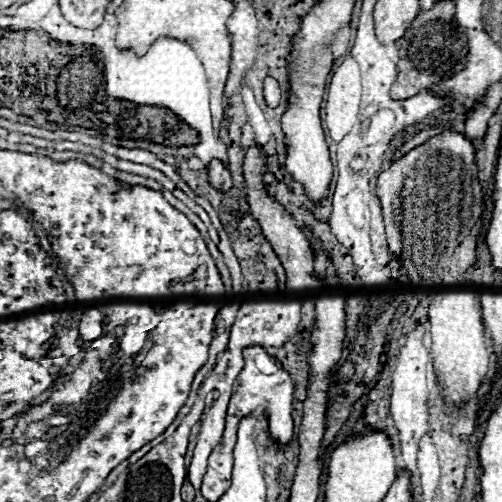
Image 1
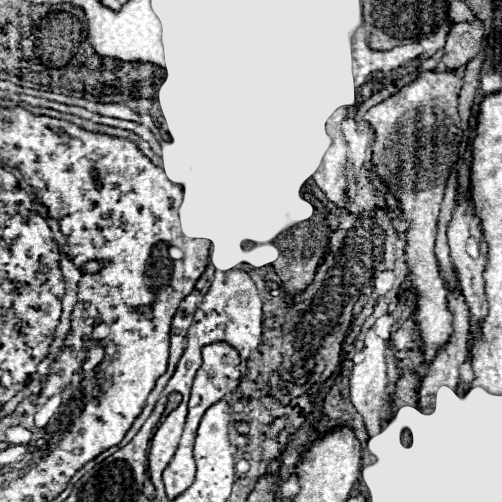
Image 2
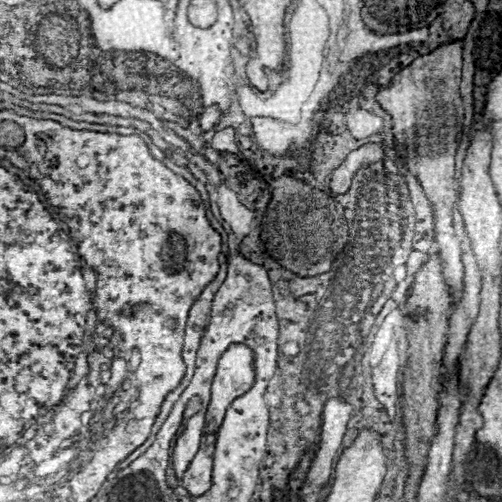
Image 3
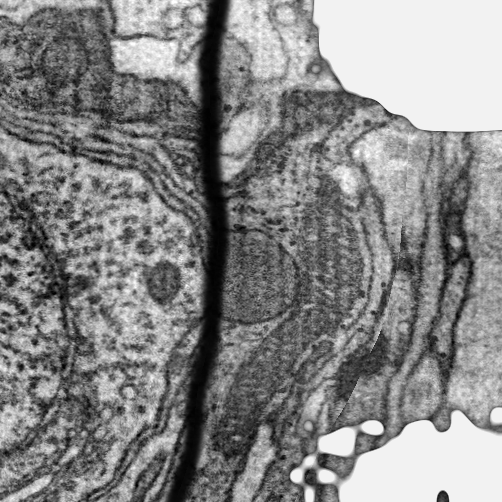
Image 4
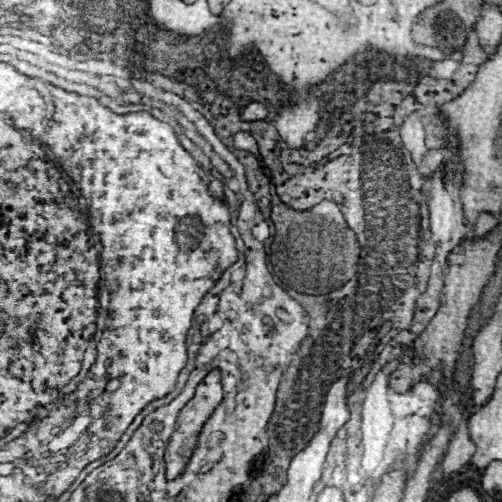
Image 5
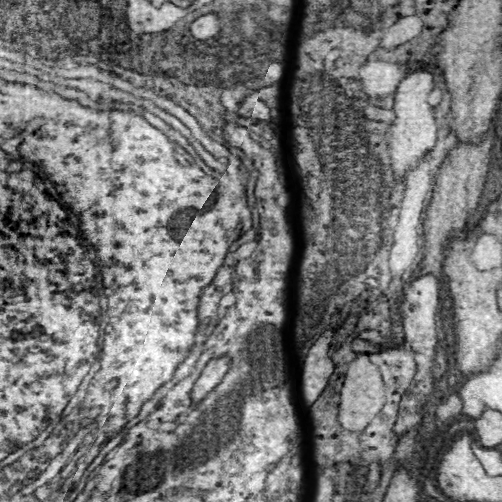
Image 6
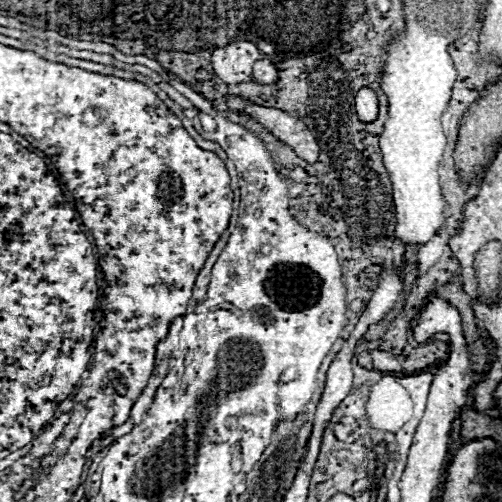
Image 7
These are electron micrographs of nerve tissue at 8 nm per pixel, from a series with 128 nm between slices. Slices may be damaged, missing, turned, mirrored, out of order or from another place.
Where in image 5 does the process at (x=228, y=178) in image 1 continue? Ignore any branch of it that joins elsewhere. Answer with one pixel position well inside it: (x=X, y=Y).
(x=254, y=111)

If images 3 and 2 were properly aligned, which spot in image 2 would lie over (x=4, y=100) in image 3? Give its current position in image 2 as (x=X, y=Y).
(x=5, y=86)

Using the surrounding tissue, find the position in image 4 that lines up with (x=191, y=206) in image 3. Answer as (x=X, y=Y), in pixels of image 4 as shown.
(x=184, y=250)

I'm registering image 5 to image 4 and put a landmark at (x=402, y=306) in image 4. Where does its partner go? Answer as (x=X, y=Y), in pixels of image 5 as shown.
(x=451, y=311)

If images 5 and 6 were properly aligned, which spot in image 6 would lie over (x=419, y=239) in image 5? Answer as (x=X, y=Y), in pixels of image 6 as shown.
(x=388, y=200)

